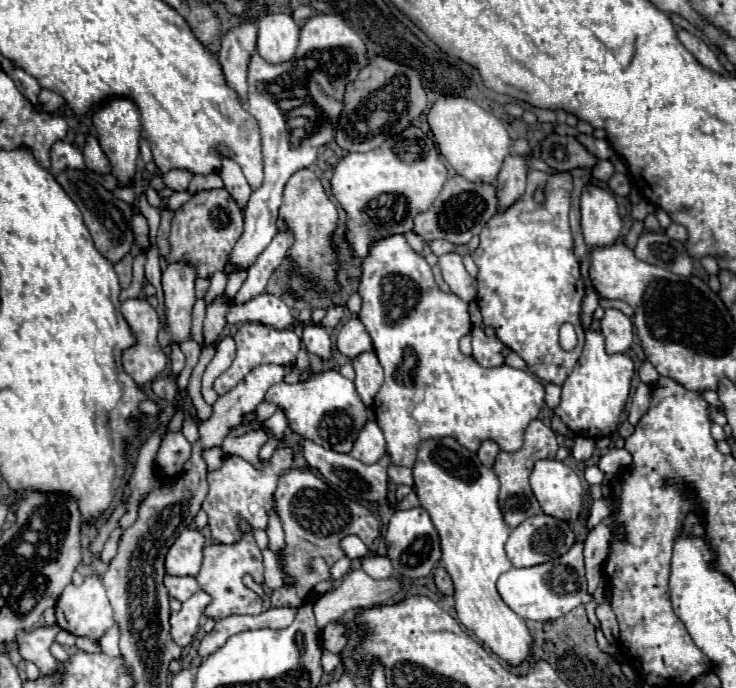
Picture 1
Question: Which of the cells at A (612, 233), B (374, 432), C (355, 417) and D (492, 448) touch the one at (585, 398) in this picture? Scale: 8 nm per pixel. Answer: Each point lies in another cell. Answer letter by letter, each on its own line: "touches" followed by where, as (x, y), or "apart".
A: apart
B: apart
C: apart
D: apart

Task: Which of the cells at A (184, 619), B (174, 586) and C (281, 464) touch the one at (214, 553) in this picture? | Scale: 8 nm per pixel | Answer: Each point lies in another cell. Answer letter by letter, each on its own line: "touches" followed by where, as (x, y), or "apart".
A: touches (209, 603)
B: touches (198, 583)
C: touches (240, 536)

